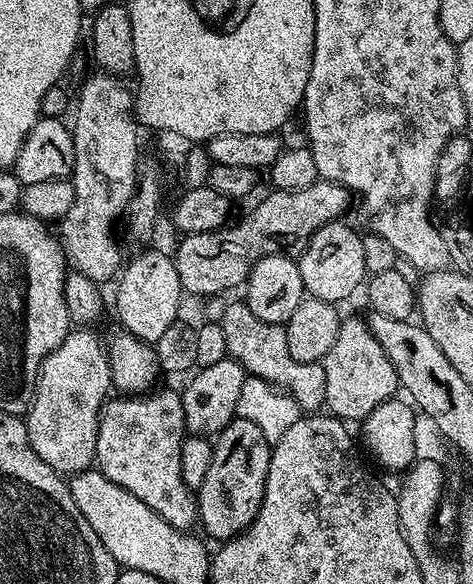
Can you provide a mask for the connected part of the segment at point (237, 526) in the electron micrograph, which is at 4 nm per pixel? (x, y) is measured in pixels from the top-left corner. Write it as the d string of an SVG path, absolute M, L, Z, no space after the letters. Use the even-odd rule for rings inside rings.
M233 418L215 437L210 467L198 489L198 524L216 542L240 535L254 522L262 506L271 457L272 444L266 434L262 434L262 430L258 430L258 426L249 420Z

